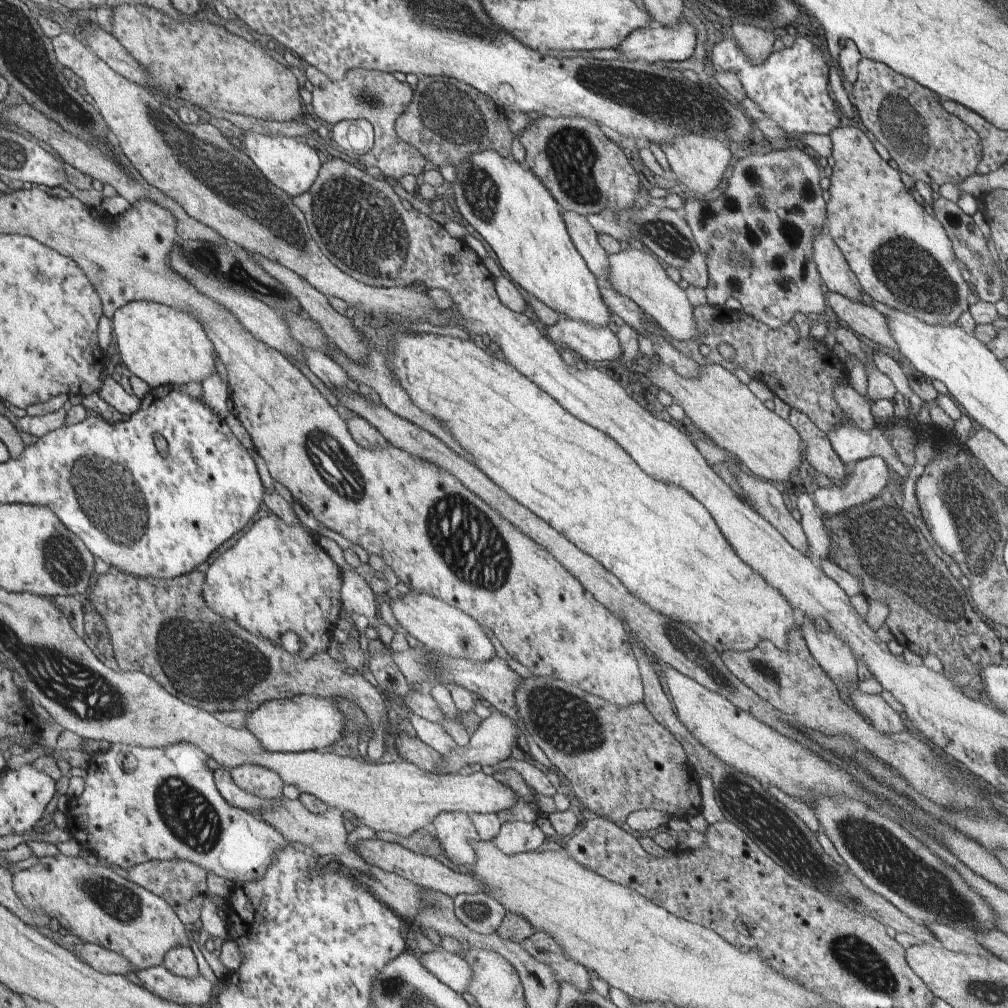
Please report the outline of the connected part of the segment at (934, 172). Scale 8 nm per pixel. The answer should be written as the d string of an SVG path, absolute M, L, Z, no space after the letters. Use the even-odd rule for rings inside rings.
M862 58L858 70L852 96L856 124L872 132L872 140L876 140L876 152L879 152L888 164L892 164L892 168L908 173L908 176L914 177L916 181L927 181L928 184L932 181L938 184L947 182L960 184L977 172L977 166L983 156L981 138L972 127L945 110L939 95L918 81L899 75L888 65L878 61Z

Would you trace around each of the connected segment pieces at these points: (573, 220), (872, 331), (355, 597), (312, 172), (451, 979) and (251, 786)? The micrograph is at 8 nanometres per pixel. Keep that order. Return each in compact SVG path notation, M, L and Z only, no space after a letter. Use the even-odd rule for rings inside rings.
M562 210L567 231L575 243L575 247L583 255L590 269L602 285L608 285L608 254L598 242L597 232L590 221L581 214L571 210Z
M826 290L825 297L828 308L840 324L852 329L857 335L869 338L879 348L898 352L898 346L889 331L889 322L877 309L860 302L855 303L830 290Z
M348 571L342 580L342 604L349 613L362 614L371 622L378 620L376 598L370 585L355 571Z
M252 131L245 132L244 139L243 134L240 137L241 143L245 146L245 154L253 160L259 171L271 183L274 183L280 190L283 190L291 197L297 197L310 190L310 187L319 176L322 162L318 158L318 154L308 144L298 142L298 138L296 137L285 137L281 135L271 137Z
M446 949L436 950L422 955L420 962L444 984L447 984L458 994L468 992L471 980L473 979L473 968L462 956L452 954Z
M240 765L230 770L241 789L264 799L278 800L285 784L279 773L262 765Z

